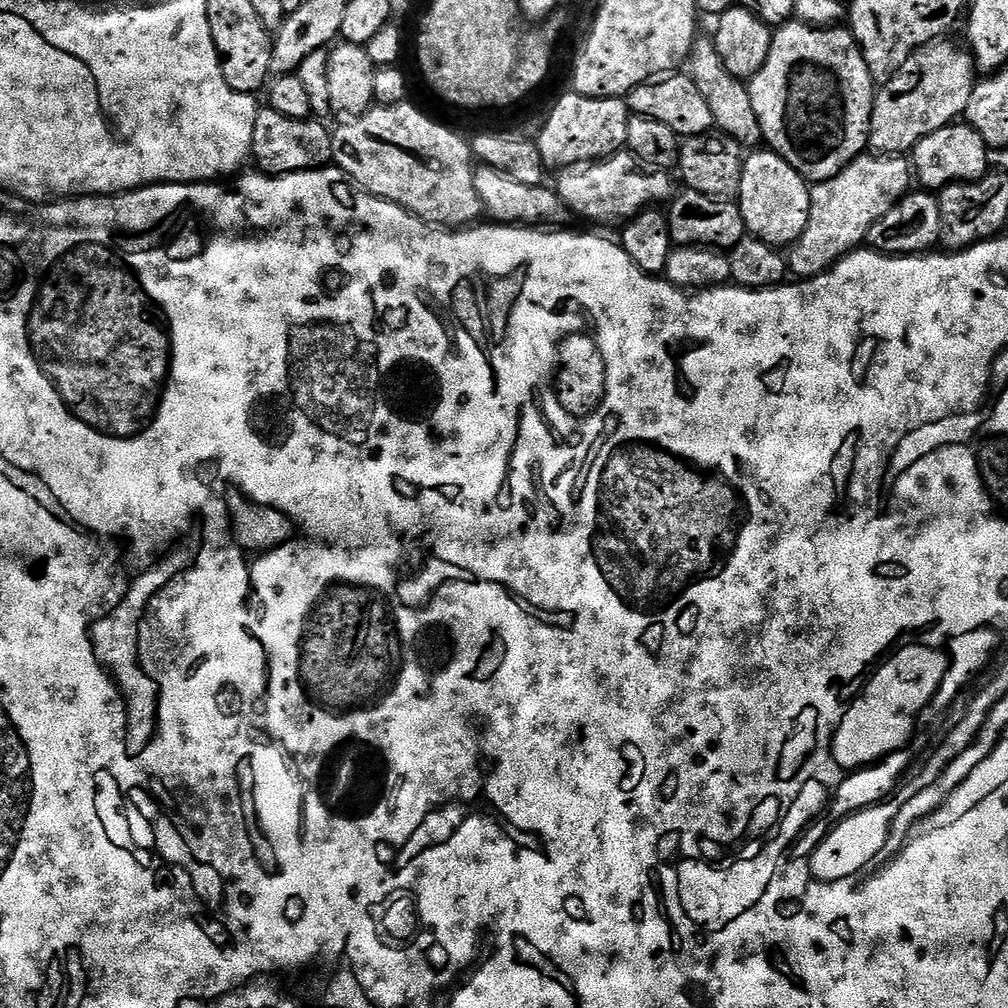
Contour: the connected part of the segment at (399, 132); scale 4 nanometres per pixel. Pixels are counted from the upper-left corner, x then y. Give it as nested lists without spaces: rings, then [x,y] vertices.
[[[410,103],[373,106],[355,122],[344,122],[340,129],[332,132],[332,160],[343,168],[349,180],[364,191],[397,204],[429,226],[460,230],[465,226],[475,225],[481,219],[479,216],[482,216],[482,209],[478,190],[474,190],[472,181],[474,157],[469,141],[463,140],[458,133],[435,124],[426,113],[419,112]]]

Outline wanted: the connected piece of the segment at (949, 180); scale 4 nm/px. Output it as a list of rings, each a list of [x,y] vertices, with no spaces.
[[[967,122],[947,124],[942,130],[934,130],[934,134],[926,134],[918,146],[910,153],[910,167],[914,180],[921,189],[939,190],[951,184],[968,184],[971,180],[980,180],[990,171],[988,165],[990,149],[985,144],[982,134],[974,130]]]

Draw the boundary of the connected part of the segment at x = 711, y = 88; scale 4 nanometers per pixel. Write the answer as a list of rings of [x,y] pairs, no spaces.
[[[697,39],[696,45],[692,48],[692,54],[686,61],[686,72],[692,77],[694,86],[698,86],[706,106],[710,106],[713,125],[723,135],[738,141],[741,149],[759,149],[764,135],[762,126],[758,126],[758,114],[754,114],[754,106],[750,102],[748,85],[734,74],[730,74],[730,70],[726,70],[726,62],[722,62],[718,54],[715,39]]]

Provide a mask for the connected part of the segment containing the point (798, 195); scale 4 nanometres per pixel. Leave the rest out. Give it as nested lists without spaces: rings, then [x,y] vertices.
[[[756,150],[745,155],[738,203],[745,229],[756,239],[777,250],[784,250],[795,244],[798,238],[802,238],[806,222],[810,222],[811,197],[809,181],[800,176],[798,170],[794,170],[794,166],[787,164],[778,153]]]

